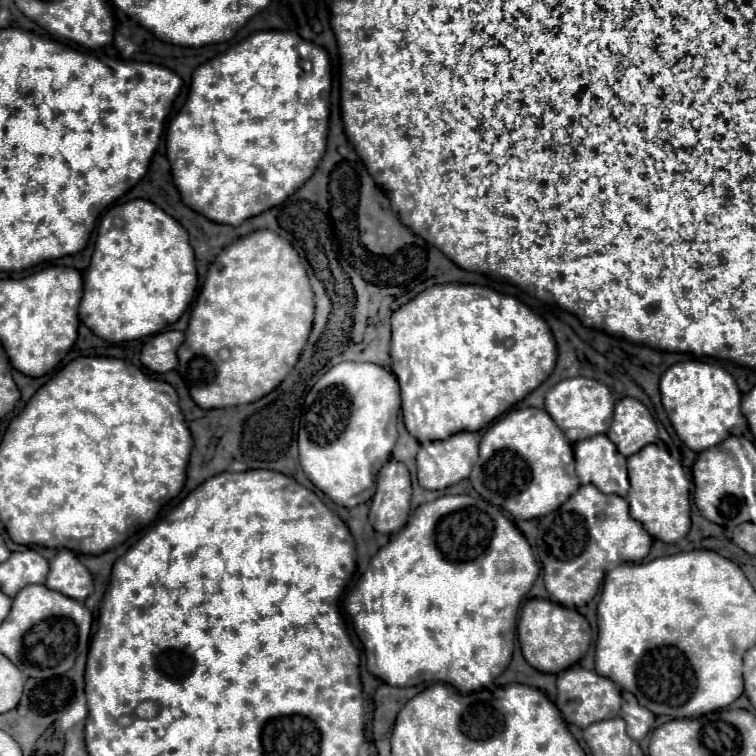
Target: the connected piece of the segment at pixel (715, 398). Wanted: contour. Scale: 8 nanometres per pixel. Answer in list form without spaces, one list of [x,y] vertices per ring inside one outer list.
[[[680,361],[660,379],[662,405],[678,437],[696,453],[722,443],[726,437],[744,435],[748,423],[740,411],[740,391],[734,377],[718,363]]]

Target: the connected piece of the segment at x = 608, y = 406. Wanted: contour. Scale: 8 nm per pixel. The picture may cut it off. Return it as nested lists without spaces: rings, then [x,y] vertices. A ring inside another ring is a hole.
[[[572,377],[556,383],[546,393],[546,411],[554,419],[554,423],[562,429],[562,433],[574,443],[580,439],[588,439],[600,433],[606,433],[610,427],[612,411],[614,411],[614,397],[610,389],[596,379],[588,377]]]

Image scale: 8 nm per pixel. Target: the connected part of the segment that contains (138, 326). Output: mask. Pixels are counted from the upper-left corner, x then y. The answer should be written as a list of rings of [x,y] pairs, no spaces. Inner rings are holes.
[[[134,199],[110,207],[98,225],[96,249],[89,267],[83,272],[83,295],[78,316],[80,321],[98,337],[110,343],[134,341],[164,331],[176,323],[191,305],[196,295],[198,273],[194,249],[188,241],[188,231],[158,205],[146,199]]]

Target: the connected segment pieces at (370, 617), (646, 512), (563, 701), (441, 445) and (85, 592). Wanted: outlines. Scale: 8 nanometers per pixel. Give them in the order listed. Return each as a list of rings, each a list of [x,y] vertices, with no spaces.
[[[442,495],[442,497],[438,497],[438,499],[430,501],[430,503],[422,503],[412,513],[412,517],[406,523],[406,527],[400,529],[398,533],[391,535],[388,544],[384,545],[372,557],[368,571],[360,577],[358,585],[346,597],[346,611],[352,615],[354,631],[356,631],[358,639],[364,645],[368,671],[374,677],[382,679],[384,683],[396,685],[396,687],[412,687],[412,685],[432,683],[432,681],[448,683],[448,685],[456,687],[462,693],[474,693],[474,691],[480,691],[480,689],[488,687],[508,667],[508,663],[512,659],[518,609],[520,609],[520,603],[522,603],[524,595],[530,591],[534,579],[538,577],[538,571],[540,569],[538,569],[536,559],[532,555],[530,543],[520,533],[520,529],[498,507],[486,503],[484,499],[474,499],[470,495]]]
[[[646,445],[642,451],[628,457],[628,503],[630,517],[636,519],[654,539],[676,543],[690,531],[690,481],[682,465],[670,457],[660,445]]]
[[[572,665],[570,669],[558,675],[556,685],[558,685],[556,705],[568,723],[574,723],[578,727],[588,727],[590,723],[620,715],[620,703],[622,703],[620,687],[614,681],[598,675],[596,671],[586,671],[580,665]]]
[[[462,431],[444,441],[432,441],[428,445],[422,445],[416,455],[418,483],[424,489],[446,489],[446,487],[456,485],[458,481],[466,479],[472,471],[472,465],[478,461],[478,441],[480,441],[478,433]]]
[[[68,549],[58,551],[58,555],[50,561],[46,587],[54,591],[62,591],[64,595],[70,595],[72,599],[78,601],[84,601],[94,591],[90,571]]]

